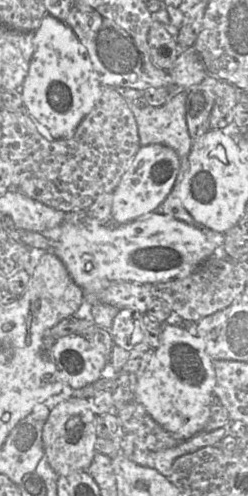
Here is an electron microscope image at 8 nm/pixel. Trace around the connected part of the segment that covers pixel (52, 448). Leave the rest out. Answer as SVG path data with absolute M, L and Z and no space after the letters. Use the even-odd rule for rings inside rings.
M70 397L57 404L49 413L43 426L44 455L58 476L87 470L96 451L96 417L91 402Z

